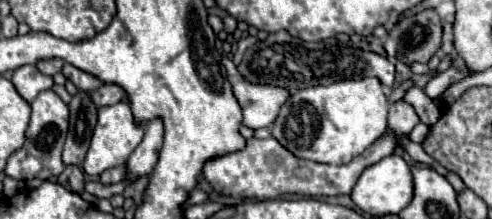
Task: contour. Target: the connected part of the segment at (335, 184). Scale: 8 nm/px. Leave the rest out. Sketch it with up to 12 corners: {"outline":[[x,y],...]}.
{"outline":[[394,132],[348,164],[296,158],[276,138],[206,162],[234,200],[352,192],[364,168],[394,154]]}

